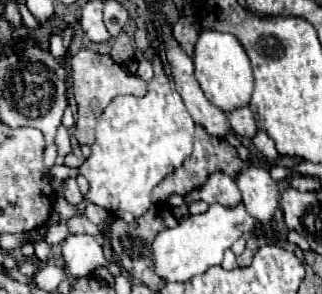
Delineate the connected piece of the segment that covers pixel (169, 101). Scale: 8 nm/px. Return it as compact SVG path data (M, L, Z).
M154 55L154 79L148 83L148 95L116 97L96 125L92 155L80 167L80 175L88 179L90 191L76 205L60 195L54 207L56 213L60 219L70 219L84 215L88 205L98 205L118 219L136 221L152 207L152 189L192 153L192 141L194 121L176 93L172 79L164 73L158 55Z

